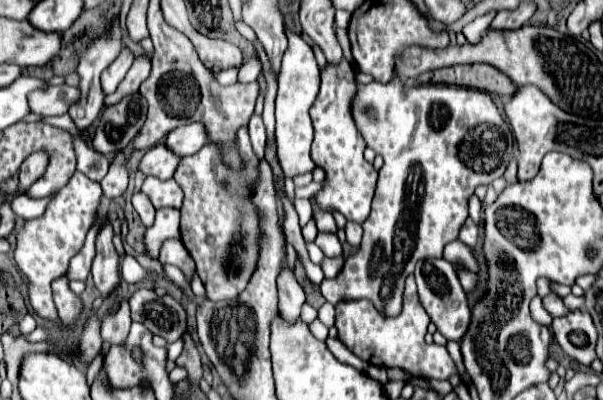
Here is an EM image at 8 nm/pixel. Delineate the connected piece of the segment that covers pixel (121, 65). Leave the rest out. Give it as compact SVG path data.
M124 47L124 49L120 51L120 55L116 57L116 61L102 73L102 89L104 89L106 95L110 95L110 93L116 91L118 83L120 83L120 81L124 79L124 75L128 73L132 61L134 61L132 51L130 51L128 47Z

